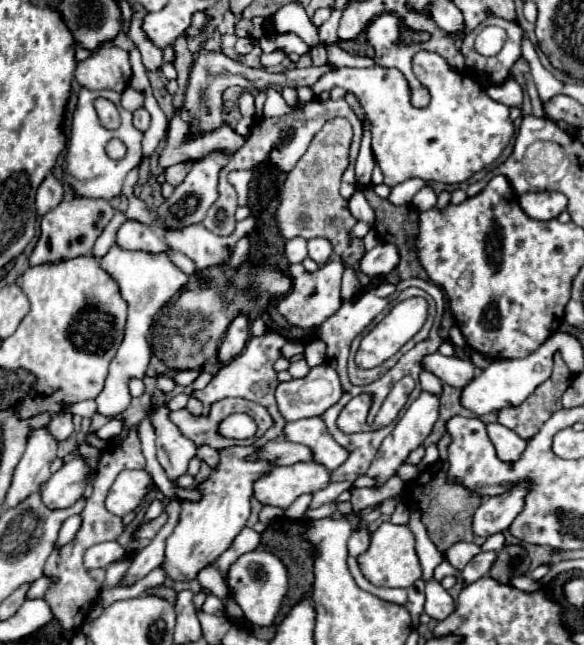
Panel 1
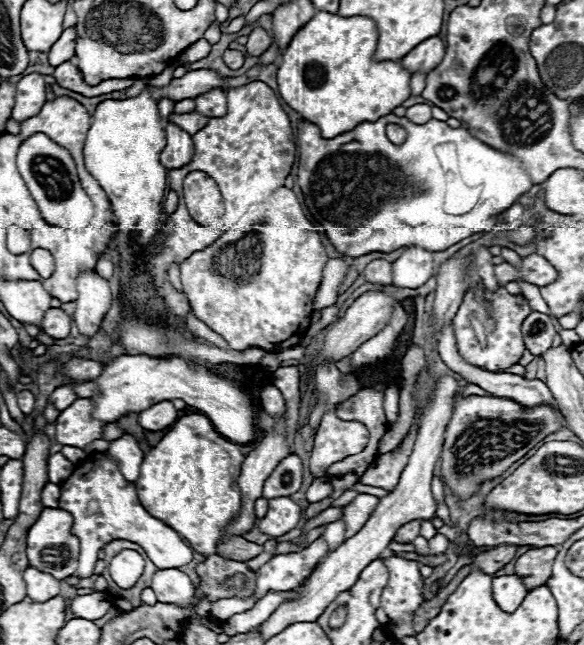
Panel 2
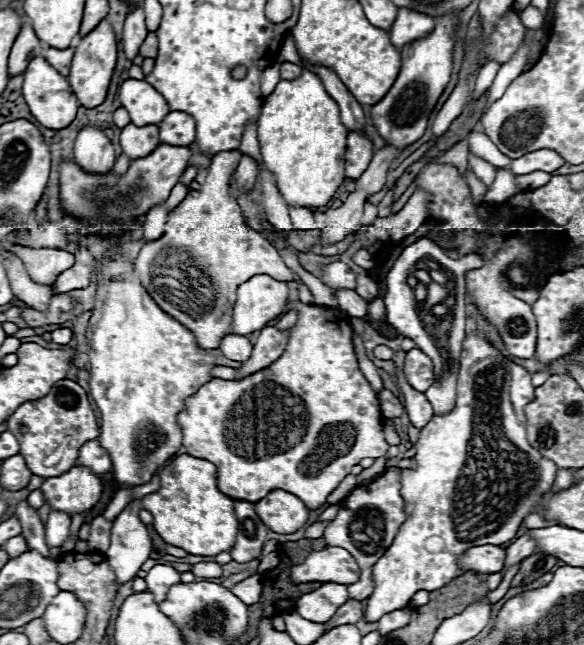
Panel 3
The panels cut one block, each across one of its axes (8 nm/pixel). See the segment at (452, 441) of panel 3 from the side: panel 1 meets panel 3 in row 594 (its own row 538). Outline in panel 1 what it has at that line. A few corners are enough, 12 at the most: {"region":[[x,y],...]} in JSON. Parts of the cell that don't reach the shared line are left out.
{"region":[[382,522],[358,566],[382,588],[422,576],[410,528]]}

